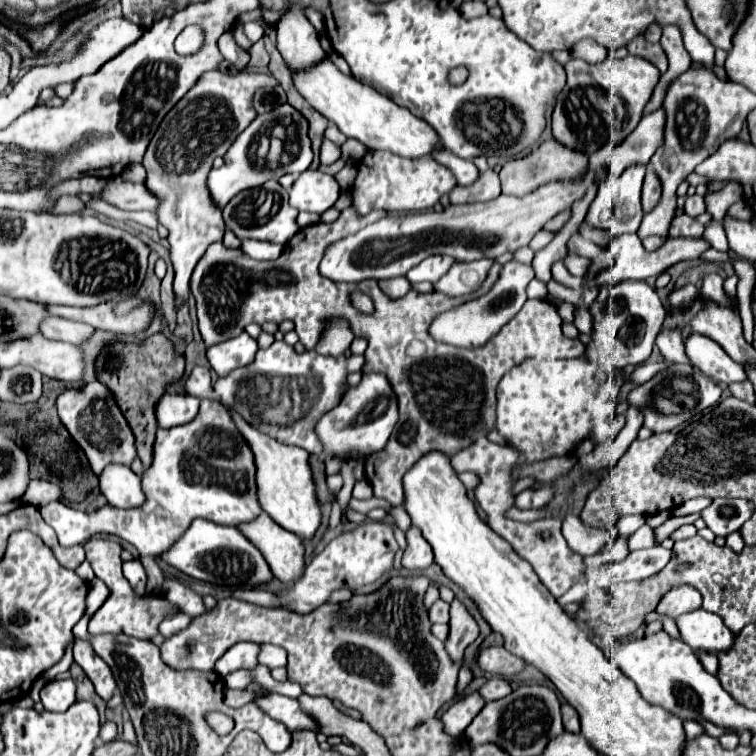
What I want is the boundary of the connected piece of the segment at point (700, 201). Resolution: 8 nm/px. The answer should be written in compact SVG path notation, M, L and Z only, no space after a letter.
M693 195L693 197L687 197L687 201L685 201L685 213L689 215L689 217L697 217L697 215L701 215L701 213L705 213L705 199L701 197L701 195Z

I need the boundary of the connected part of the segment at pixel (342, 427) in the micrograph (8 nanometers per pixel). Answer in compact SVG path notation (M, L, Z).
M367 373L363 375L361 383L357 387L349 387L345 397L337 407L333 407L329 413L325 413L317 425L315 433L321 441L321 447L325 449L325 457L337 457L339 461L345 459L351 453L375 453L381 451L397 423L397 397L387 381L387 377L379 373Z

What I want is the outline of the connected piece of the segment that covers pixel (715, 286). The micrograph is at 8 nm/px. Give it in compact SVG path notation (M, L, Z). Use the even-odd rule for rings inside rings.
M709 273L709 275L703 277L701 293L703 293L703 297L711 297L711 299L715 299L715 301L725 303L725 305L731 307L729 299L727 299L727 295L725 295L725 291L723 291L723 279L721 279L717 273Z

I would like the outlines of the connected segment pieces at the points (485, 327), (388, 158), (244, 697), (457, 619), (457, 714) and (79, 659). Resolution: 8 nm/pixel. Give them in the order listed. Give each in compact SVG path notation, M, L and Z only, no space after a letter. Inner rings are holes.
M515 259L505 263L501 267L499 279L493 283L493 287L485 295L481 295L477 299L471 299L467 303L461 303L461 305L453 307L445 313L439 313L429 325L429 335L435 341L455 345L455 347L465 347L465 349L477 349L477 347L485 345L523 307L523 303L527 301L525 287L529 285L529 281L533 277L535 277L535 273L533 273L531 265L517 263Z
M369 151L359 161L359 173L351 187L353 207L365 215L371 209L385 211L425 211L433 209L443 193L449 193L455 187L455 177L445 169L445 165L437 163L431 155L419 157L419 161L399 157L389 151Z
M225 688L224 696L225 696L225 703L228 706L238 708L255 700L257 694L244 690L233 690Z
M455 597L451 603L451 631L449 639L445 641L445 649L453 657L453 661L459 661L463 657L463 651L469 643L473 643L479 635L479 627L473 619L473 615L467 611L467 607Z
M473 691L465 697L459 697L443 715L441 715L441 723L445 733L449 733L451 737L461 737L465 727L469 727L469 723L475 719L475 715L483 709L485 699Z
M77 639L75 641L73 657L75 657L75 663L91 679L97 695L107 701L115 691L115 679L113 679L113 673L111 673L109 665L101 657L97 657L93 653L93 647L89 645L87 639Z

